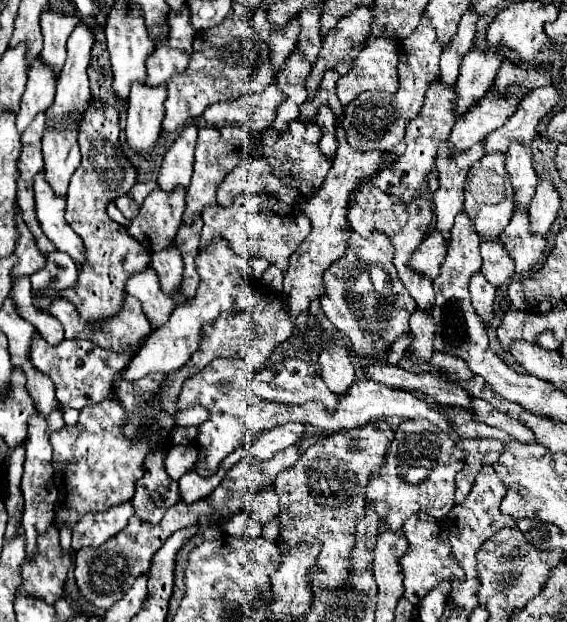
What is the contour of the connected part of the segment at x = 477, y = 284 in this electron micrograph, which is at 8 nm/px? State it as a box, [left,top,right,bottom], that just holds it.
[470,273,496,325]

